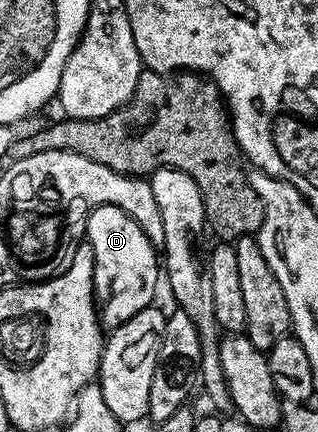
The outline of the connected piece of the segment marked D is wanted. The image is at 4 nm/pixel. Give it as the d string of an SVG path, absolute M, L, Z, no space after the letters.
M105 203L93 208L86 217L86 243L94 254L94 295L100 323L111 330L155 301L152 299L156 296L156 283L162 280L158 249L126 210Z

